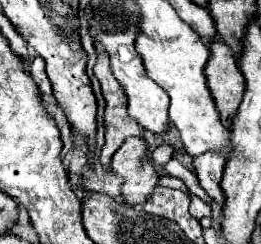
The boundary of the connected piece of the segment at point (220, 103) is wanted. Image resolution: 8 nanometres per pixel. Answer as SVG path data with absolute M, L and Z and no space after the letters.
M218 39L210 43L210 59L204 67L204 75L214 105L220 113L220 121L224 127L230 127L230 119L242 101L244 83L238 61L226 43Z

